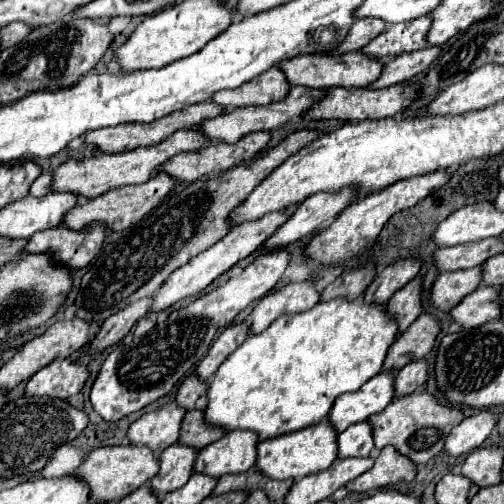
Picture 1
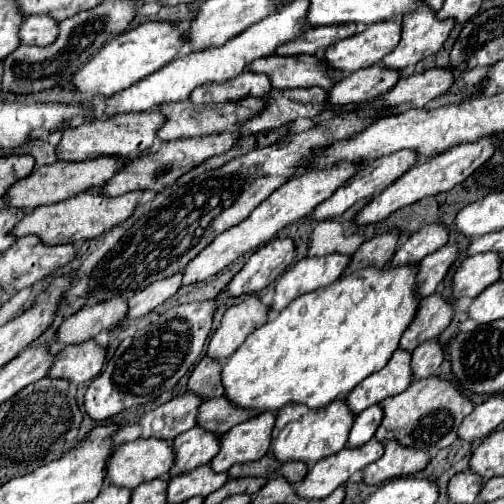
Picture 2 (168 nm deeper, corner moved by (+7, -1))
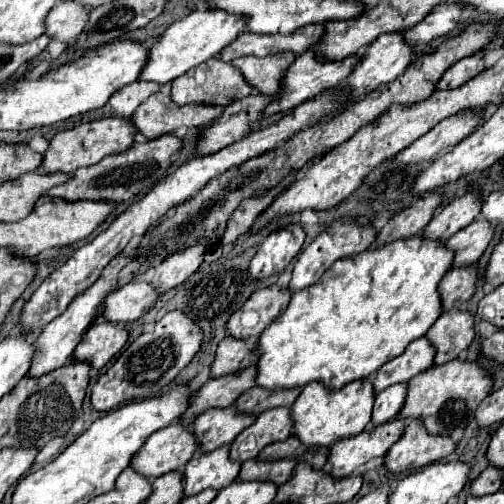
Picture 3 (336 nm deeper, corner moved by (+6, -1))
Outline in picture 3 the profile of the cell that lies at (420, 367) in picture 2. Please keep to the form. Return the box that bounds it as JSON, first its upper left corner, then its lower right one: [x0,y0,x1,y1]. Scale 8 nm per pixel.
[426,309,474,365]

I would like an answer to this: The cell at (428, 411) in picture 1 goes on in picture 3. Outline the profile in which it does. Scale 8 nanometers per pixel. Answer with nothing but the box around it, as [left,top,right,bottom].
[398,359,494,435]

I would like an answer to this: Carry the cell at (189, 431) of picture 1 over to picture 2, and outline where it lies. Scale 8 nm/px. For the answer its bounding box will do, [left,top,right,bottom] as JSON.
[197,397,253,435]

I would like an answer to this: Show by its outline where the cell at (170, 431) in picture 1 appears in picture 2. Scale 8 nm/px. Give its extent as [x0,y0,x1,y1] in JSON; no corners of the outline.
[139,393,201,441]

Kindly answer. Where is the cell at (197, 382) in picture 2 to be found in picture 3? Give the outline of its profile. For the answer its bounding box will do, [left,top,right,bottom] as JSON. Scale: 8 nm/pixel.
[212,337,258,377]

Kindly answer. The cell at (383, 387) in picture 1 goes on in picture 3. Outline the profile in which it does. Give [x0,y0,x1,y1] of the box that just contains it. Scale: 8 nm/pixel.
[374,337,436,393]

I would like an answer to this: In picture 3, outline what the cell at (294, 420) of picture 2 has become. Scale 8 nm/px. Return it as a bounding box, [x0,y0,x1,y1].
[292,379,376,445]

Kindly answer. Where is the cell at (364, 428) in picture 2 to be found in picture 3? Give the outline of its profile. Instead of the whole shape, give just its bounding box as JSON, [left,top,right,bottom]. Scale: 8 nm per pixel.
[372,383,406,425]

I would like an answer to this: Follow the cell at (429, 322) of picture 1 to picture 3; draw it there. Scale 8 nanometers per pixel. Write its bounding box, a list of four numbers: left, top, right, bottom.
[440,265,478,311]

